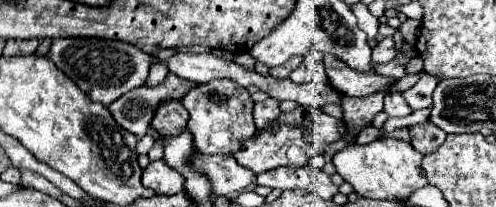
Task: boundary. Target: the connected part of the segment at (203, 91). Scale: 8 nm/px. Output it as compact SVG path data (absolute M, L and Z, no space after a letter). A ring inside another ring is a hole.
M214 79L210 83L198 85L196 89L188 91L188 95L182 99L182 105L190 113L188 131L192 133L194 145L200 153L230 155L238 151L238 147L242 147L244 139L256 133L256 125L252 119L254 101L244 87L238 87L230 79Z

